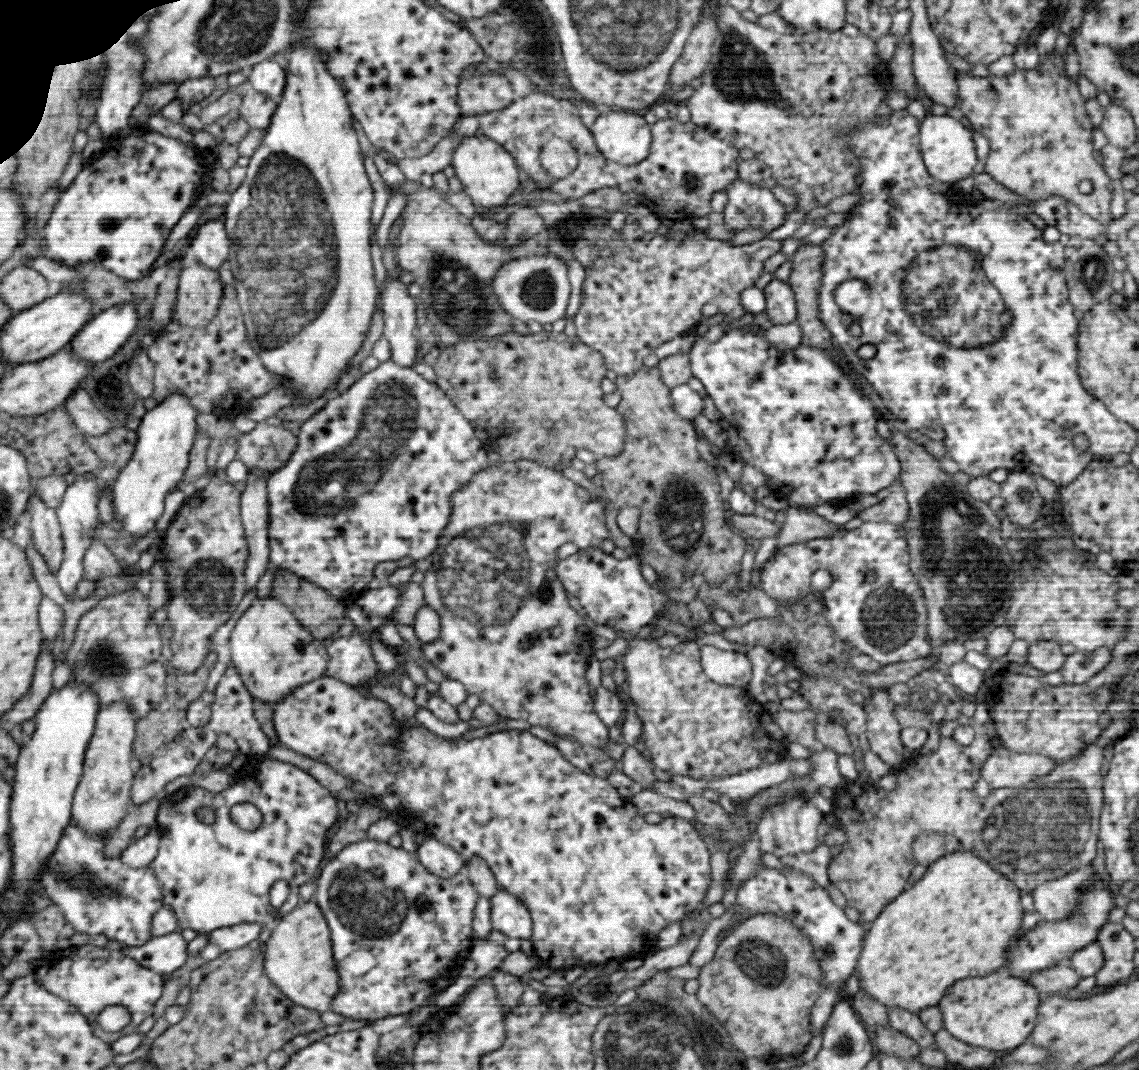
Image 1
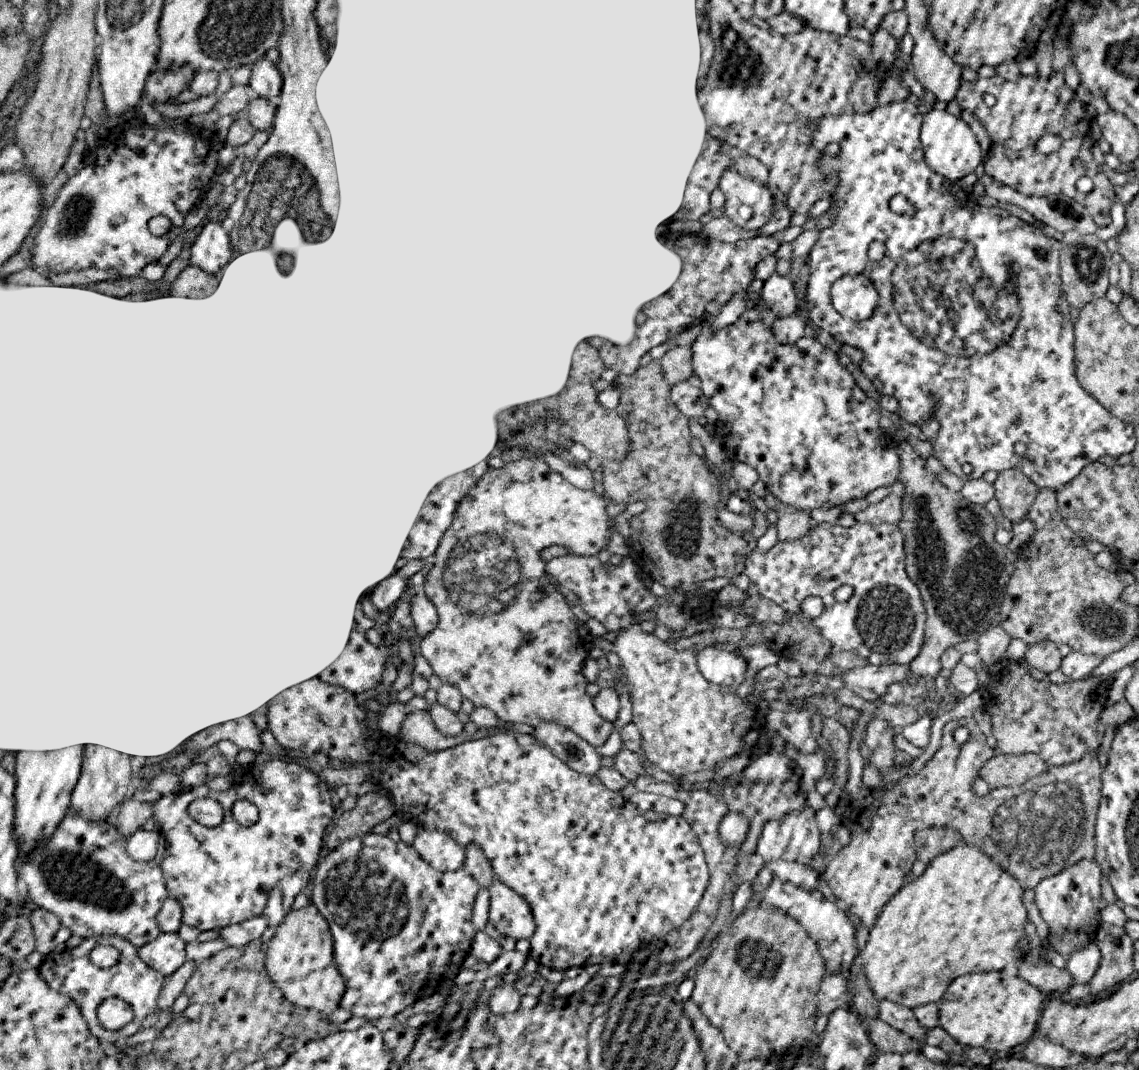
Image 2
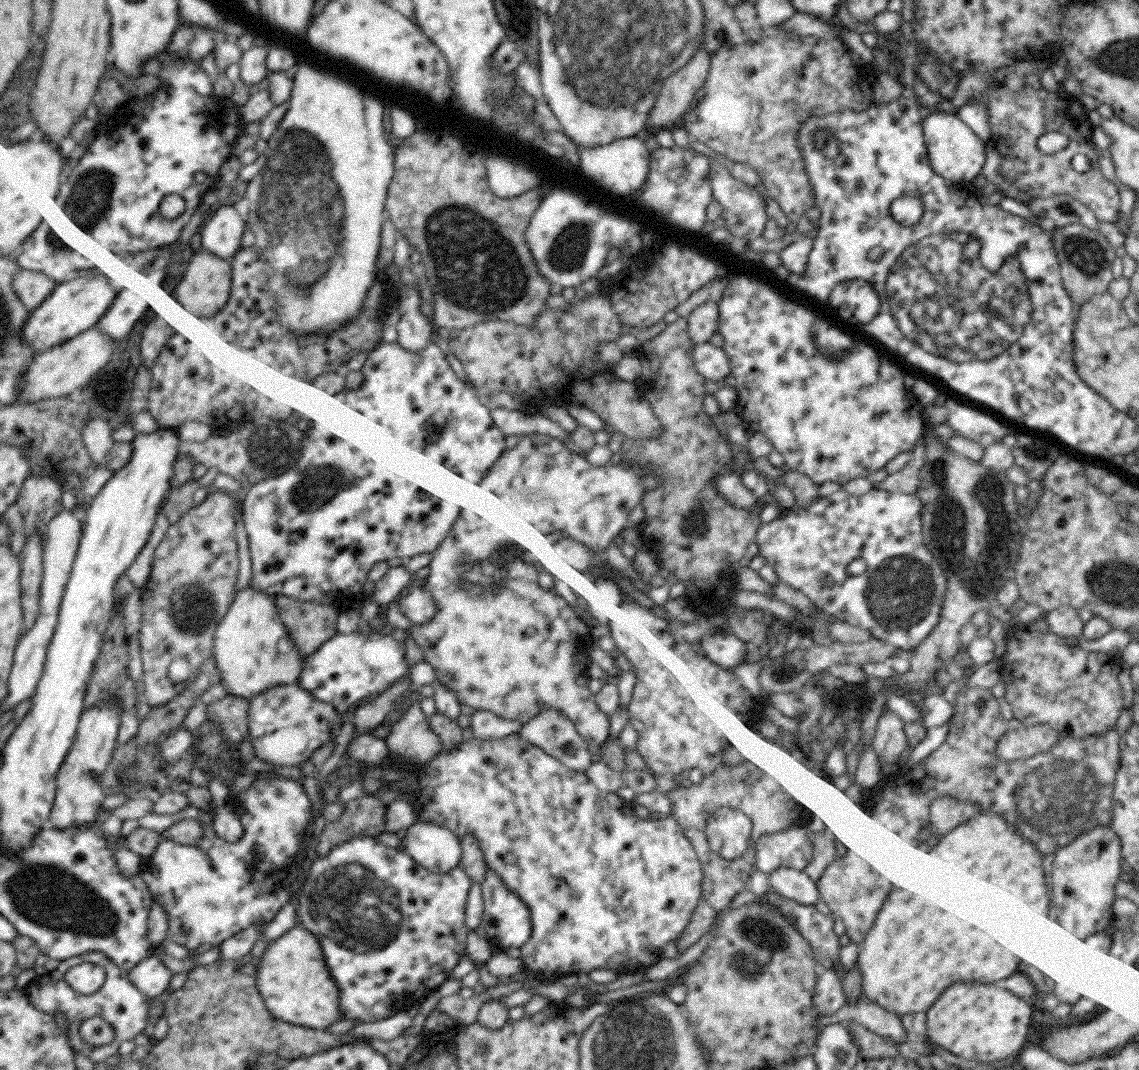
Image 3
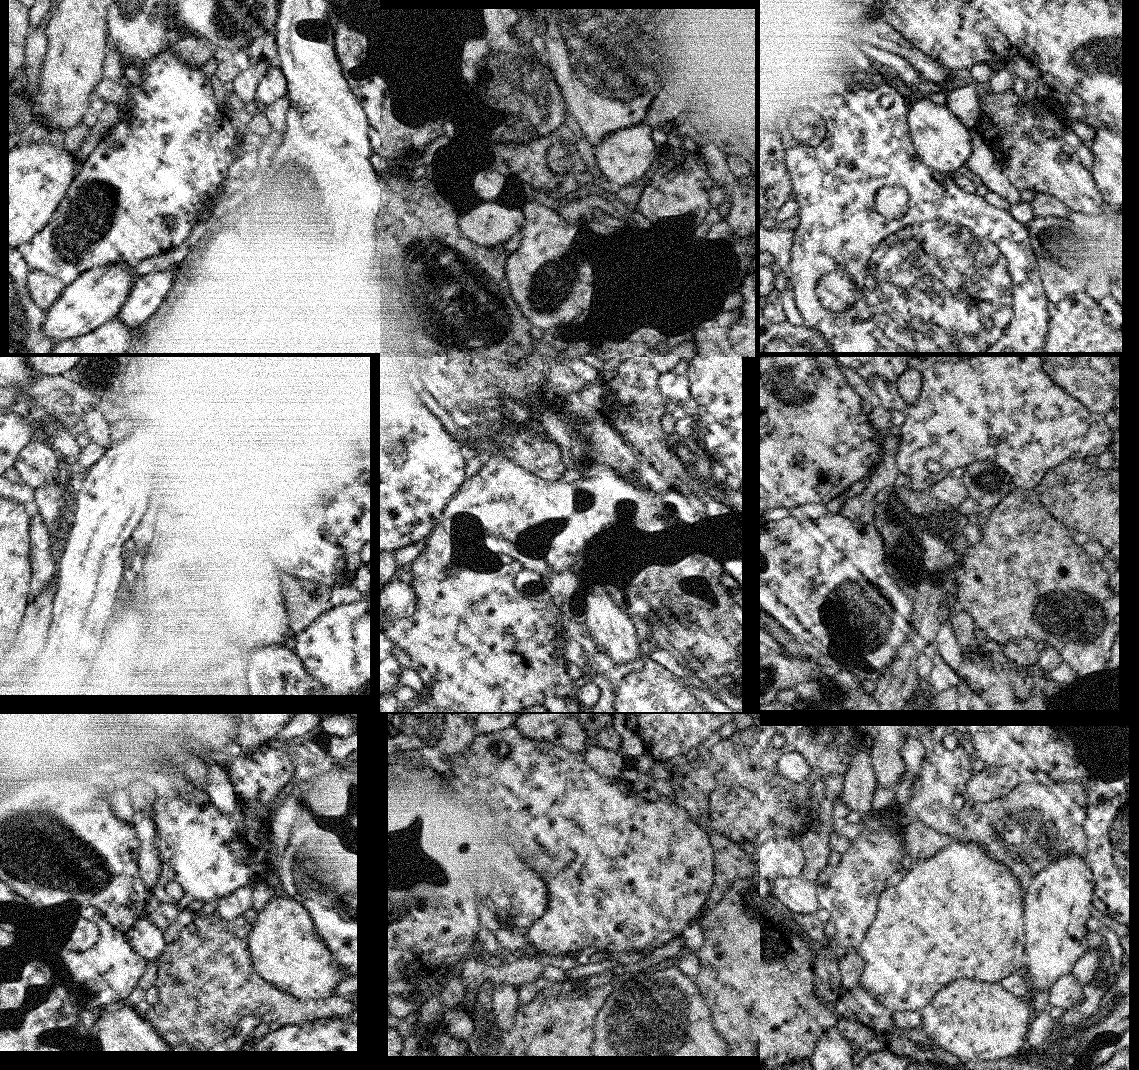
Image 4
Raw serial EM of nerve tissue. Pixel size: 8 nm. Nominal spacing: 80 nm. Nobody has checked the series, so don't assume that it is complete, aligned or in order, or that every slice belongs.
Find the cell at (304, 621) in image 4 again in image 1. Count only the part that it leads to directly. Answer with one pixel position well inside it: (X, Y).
(320, 613)

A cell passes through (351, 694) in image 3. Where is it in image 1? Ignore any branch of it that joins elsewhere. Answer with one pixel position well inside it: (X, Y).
(351, 662)

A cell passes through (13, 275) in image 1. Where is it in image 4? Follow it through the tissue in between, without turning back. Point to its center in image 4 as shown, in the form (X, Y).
(46, 288)

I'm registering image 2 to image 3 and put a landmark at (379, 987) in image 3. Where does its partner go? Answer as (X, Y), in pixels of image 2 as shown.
(388, 975)

